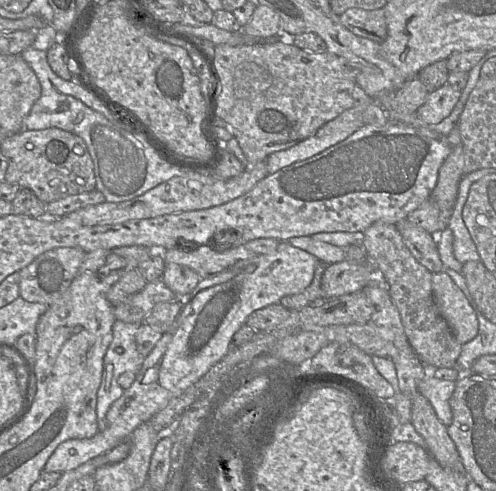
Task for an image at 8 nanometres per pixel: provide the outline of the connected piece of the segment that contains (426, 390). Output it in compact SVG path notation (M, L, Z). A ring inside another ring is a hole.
M428 374L418 384L418 391L430 402L438 419L449 426L453 421L450 398L455 390L456 382L440 380Z

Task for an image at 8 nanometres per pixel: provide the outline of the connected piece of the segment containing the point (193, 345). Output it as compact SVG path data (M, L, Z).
M280 241L277 249L270 254L258 255L240 268L200 279L188 295L177 297L181 304L180 313L170 330L162 334L145 357L133 384L108 409L105 429L89 439L62 442L43 470L64 473L76 469L127 441L140 424L149 421L173 397L182 394L227 354L233 335L252 312L277 304L284 296L304 291L313 280L318 262L312 254L292 246L288 241Z

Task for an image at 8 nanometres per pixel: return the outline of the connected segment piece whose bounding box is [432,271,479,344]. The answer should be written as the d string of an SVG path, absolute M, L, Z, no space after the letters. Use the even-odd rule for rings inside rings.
M441 271L432 274L432 291L442 317L447 321L459 343L474 339L479 330L475 312L451 277Z

